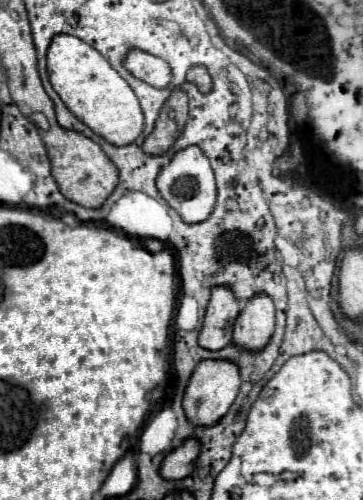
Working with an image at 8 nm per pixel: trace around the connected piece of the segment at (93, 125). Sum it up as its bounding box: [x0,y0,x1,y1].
[47,34,143,146]

